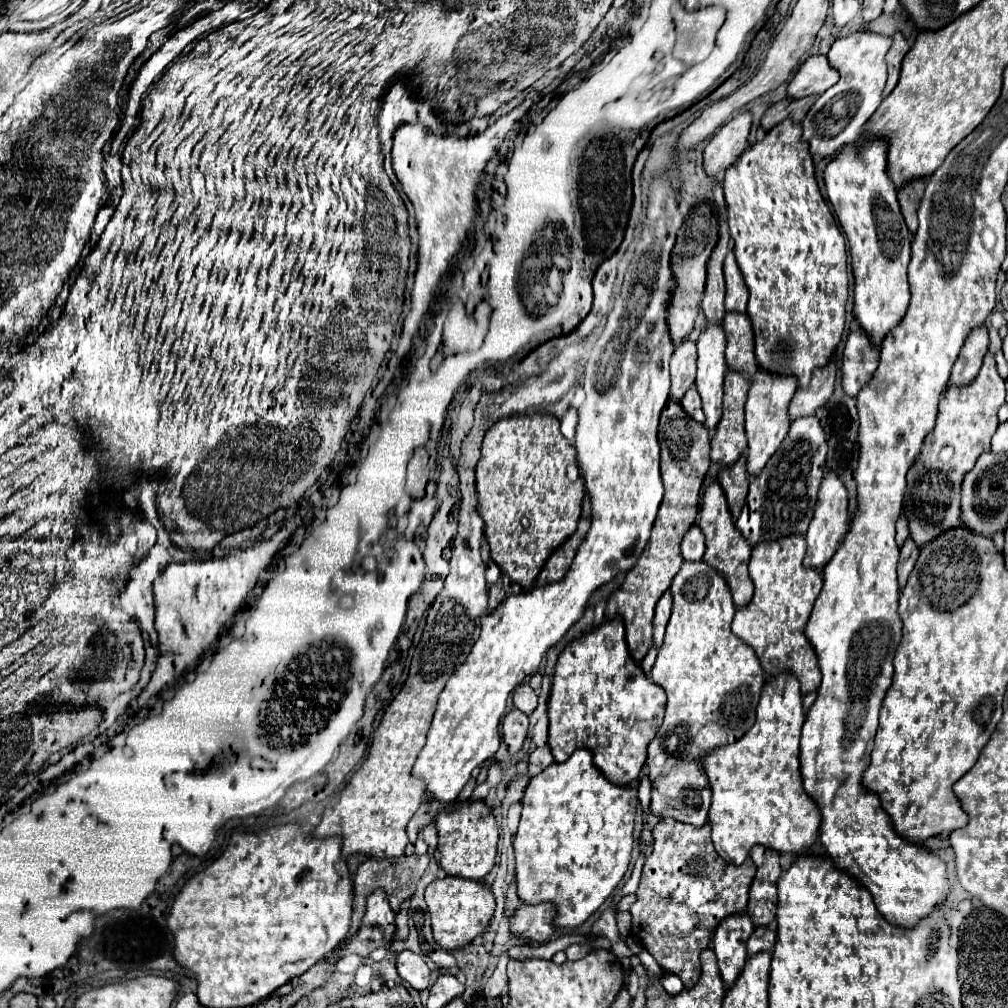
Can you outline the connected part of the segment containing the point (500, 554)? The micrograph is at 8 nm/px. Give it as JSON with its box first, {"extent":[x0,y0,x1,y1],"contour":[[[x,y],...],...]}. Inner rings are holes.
{"extent":[476,415,584,587],"contour":[[[512,415],[508,419],[500,419],[484,435],[482,455],[476,465],[476,511],[484,521],[484,535],[490,543],[494,563],[510,577],[510,581],[522,587],[530,587],[534,583],[552,551],[576,531],[578,517],[582,513],[584,480],[579,477],[570,481],[566,477],[566,469],[572,463],[576,463],[576,449],[562,435],[560,421],[556,417],[536,415],[534,419],[526,419],[522,415]]]}

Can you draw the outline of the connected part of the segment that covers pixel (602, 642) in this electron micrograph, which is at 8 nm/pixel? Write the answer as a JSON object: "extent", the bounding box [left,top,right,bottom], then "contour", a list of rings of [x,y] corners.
{"extent":[548,617,666,785],"contour":[[[614,617],[610,621],[604,621],[590,633],[584,633],[578,639],[570,641],[558,657],[548,701],[548,743],[552,747],[554,761],[566,761],[576,749],[590,749],[594,765],[604,773],[608,781],[612,781],[614,785],[628,785],[638,779],[640,769],[646,763],[646,749],[662,725],[664,709],[666,693],[660,685],[650,681],[650,675],[646,675],[642,667],[632,659],[626,645],[622,619]]]}

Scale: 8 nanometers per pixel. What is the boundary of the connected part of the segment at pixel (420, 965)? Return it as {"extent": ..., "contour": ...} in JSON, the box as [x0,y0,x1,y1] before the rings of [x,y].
{"extent":[398,951,430,991],"contour":[[[402,951],[398,955],[398,975],[410,983],[410,987],[414,987],[416,991],[428,989],[430,987],[430,969],[424,963],[424,959],[412,951]]]}

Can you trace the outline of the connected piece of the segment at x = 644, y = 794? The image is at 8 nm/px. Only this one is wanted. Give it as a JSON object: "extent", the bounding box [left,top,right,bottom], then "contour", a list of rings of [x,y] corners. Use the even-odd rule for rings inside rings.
{"extent":[638,777,652,817],"contour":[[[643,777],[638,783],[638,800],[643,810],[643,817],[646,817],[650,804],[652,785],[648,777]]]}

